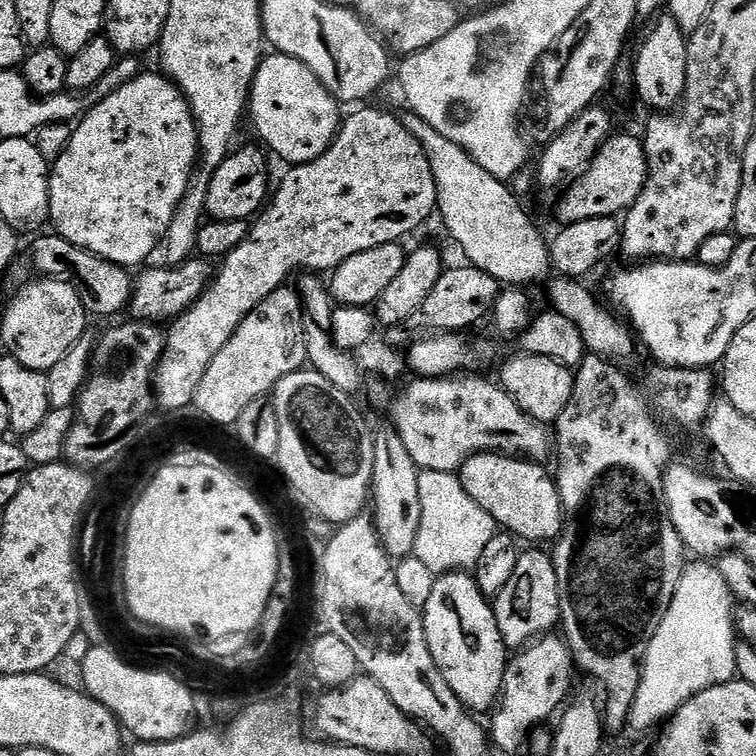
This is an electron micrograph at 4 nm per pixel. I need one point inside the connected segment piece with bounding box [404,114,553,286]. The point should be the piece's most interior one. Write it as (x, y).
(485, 219)

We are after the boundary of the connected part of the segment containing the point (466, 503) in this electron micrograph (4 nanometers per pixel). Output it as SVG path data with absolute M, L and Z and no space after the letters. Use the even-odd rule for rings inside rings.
M421 471L418 496L422 498L422 522L418 528L415 559L420 559L421 566L435 574L475 569L482 550L498 532L494 518L466 494L455 472Z

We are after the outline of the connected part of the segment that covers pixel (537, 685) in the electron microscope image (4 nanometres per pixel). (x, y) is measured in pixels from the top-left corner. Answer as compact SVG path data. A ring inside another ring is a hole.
M545 634L519 649L509 659L508 669L504 672L504 688L500 691L499 701L491 713L491 743L504 752L516 752L523 744L525 747L532 733L543 725L540 723L550 719L552 715L555 717L569 699L572 672L574 673L572 651L559 635Z

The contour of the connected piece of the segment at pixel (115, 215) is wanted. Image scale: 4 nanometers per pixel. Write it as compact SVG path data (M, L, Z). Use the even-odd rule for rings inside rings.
M141 71L126 86L91 105L73 127L70 146L51 165L50 220L61 238L115 264L143 265L166 234L200 159L200 135L188 99L159 71Z

